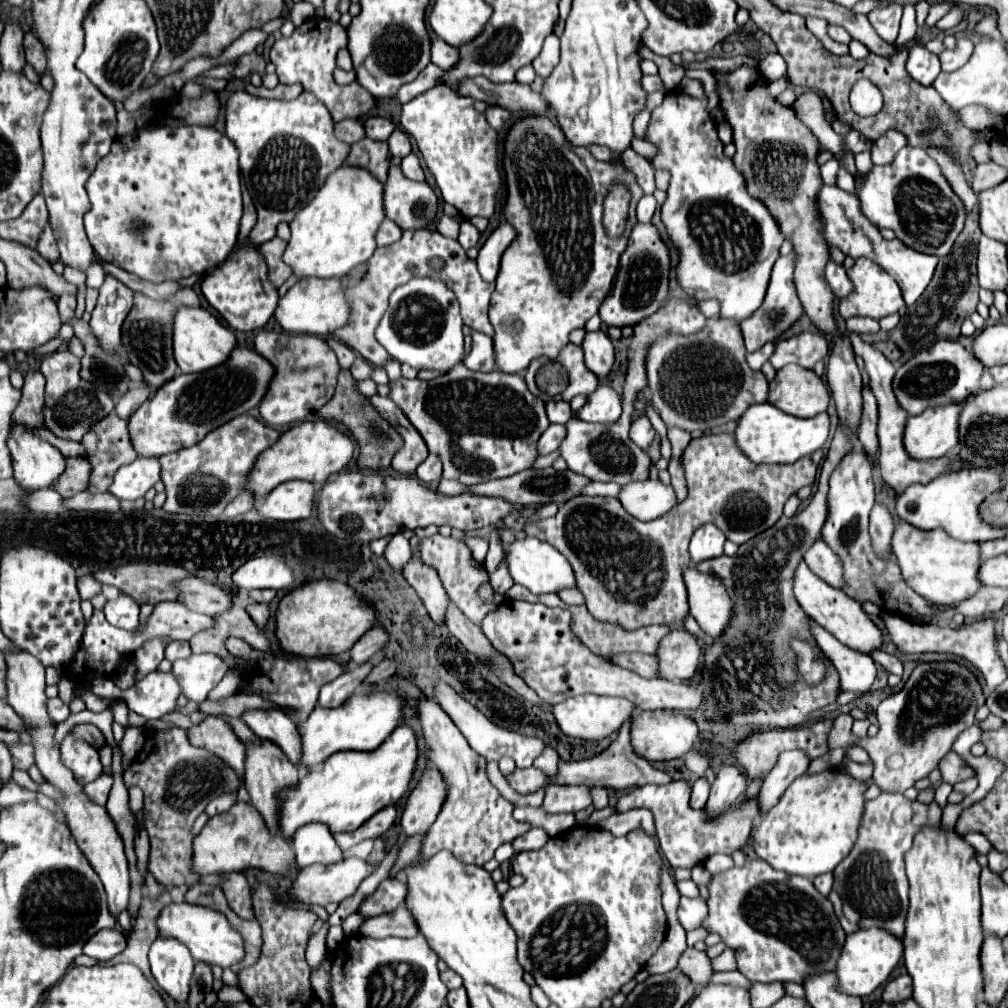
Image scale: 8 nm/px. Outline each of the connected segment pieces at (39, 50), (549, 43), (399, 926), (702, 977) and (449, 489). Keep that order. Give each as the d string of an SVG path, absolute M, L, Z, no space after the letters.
M34 33L24 35L24 49L26 49L26 59L34 65L38 75L44 75L46 71L46 51L40 39Z
M552 33L546 37L540 55L532 61L532 67L540 77L548 77L548 73L552 73L552 69L558 65L558 55L560 55L560 41Z
M400 905L392 913L384 913L384 915L366 919L360 927L360 935L374 937L374 939L414 937L414 935L418 935L418 925L412 919L412 915L408 915L408 909Z
M688 947L686 953L680 957L678 967L696 983L696 985L708 985L712 979L712 961L706 955L706 951L696 951L694 947Z
M440 479L438 485L436 485L436 491L438 491L440 495L456 495L456 493L464 493L464 489L466 489L466 487L458 485L456 481L448 481L448 479Z

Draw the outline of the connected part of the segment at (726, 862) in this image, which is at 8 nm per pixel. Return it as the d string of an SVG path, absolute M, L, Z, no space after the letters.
M718 855L718 857L708 859L704 867L714 875L714 873L720 873L720 871L726 871L728 867L734 867L734 861L732 861L732 857L728 857L728 855Z

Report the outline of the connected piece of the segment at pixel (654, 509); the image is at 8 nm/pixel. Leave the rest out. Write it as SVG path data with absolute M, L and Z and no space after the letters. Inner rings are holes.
M648 479L648 481L636 481L636 483L624 485L618 493L618 501L622 503L624 511L630 513L632 517L636 517L640 521L652 521L652 519L662 517L664 513L668 513L676 505L676 495L674 495L672 485L664 485L662 481Z

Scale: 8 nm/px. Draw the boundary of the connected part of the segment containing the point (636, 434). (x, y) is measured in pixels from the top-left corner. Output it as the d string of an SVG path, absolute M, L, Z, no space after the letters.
M646 415L636 417L636 419L632 421L630 437L632 437L632 441L634 441L636 445L640 445L644 451L648 451L648 447L650 447L650 443L652 443L654 435L656 435L656 431L652 429L652 423L648 421Z

